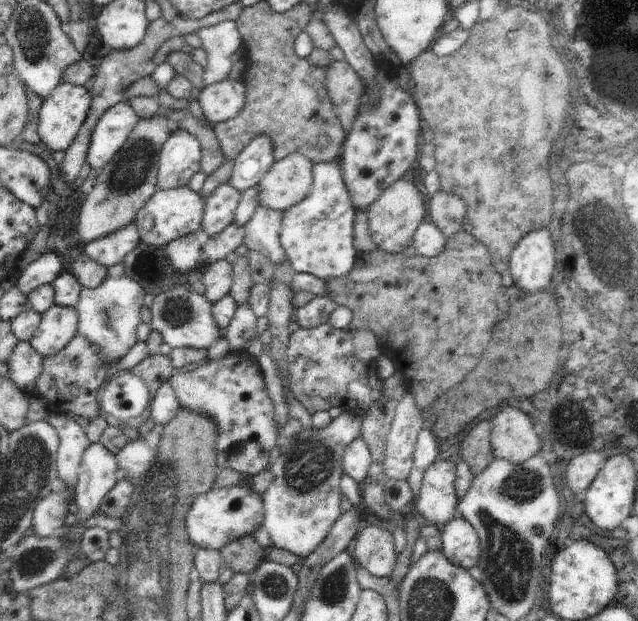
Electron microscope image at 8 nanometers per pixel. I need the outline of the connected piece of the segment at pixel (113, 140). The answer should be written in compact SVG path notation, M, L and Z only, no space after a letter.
M122 100L106 110L94 127L85 162L101 170L122 148L139 120L128 101Z

